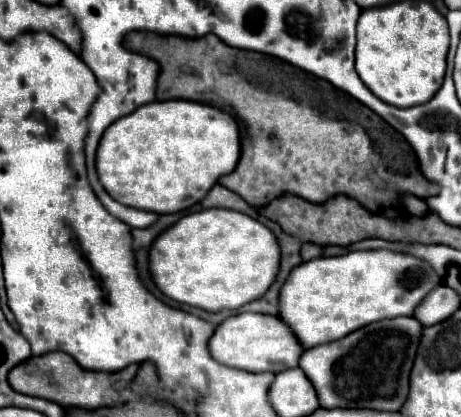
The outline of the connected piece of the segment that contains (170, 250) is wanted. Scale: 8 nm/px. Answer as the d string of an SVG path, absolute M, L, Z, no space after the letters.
M210 208L188 214L164 230L150 246L148 270L158 290L174 302L208 312L236 310L260 298L276 278L280 248L274 234L254 218Z

